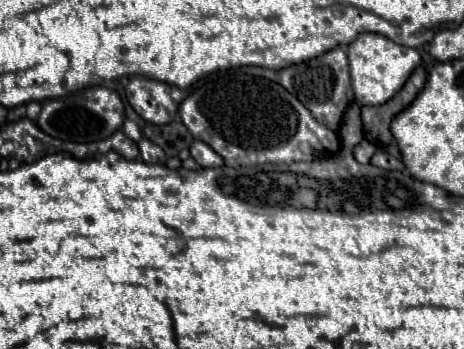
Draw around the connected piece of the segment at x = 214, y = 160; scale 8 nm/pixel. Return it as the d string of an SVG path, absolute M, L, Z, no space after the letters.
M193 141L193 145L189 147L191 149L191 157L201 165L201 167L221 167L223 165L223 159L221 155L217 155L207 143L203 141Z

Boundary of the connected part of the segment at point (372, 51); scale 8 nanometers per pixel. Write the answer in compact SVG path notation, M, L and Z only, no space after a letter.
M361 33L349 47L347 57L351 65L351 81L355 101L359 105L383 105L399 93L415 67L421 65L421 55L411 49L393 43L391 39L379 33Z

